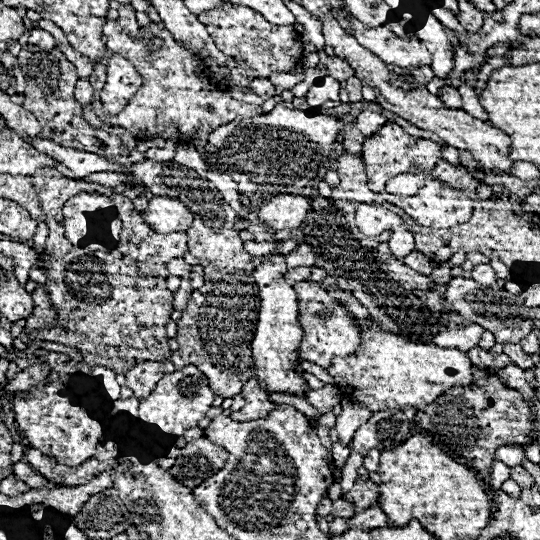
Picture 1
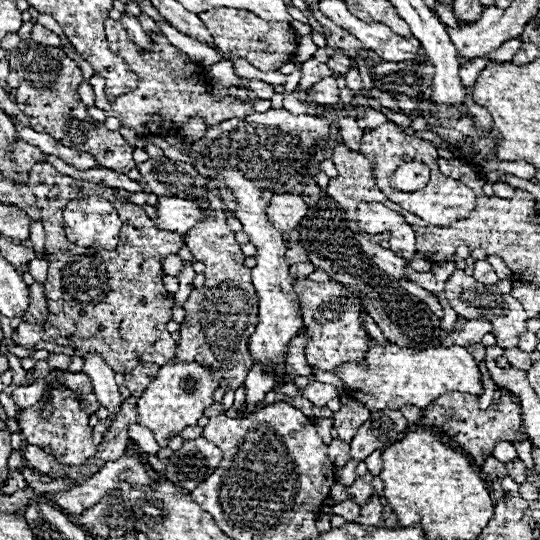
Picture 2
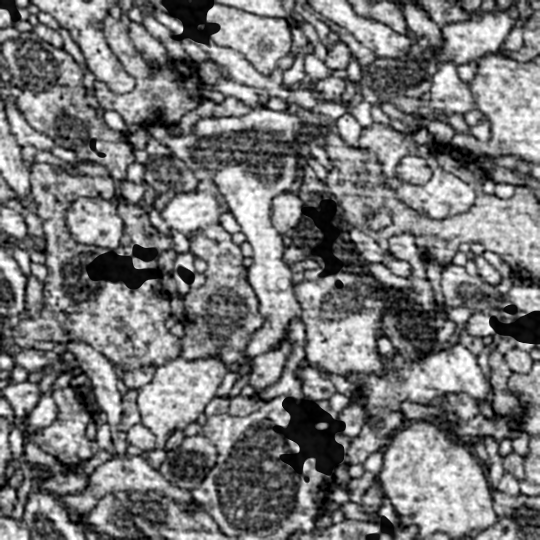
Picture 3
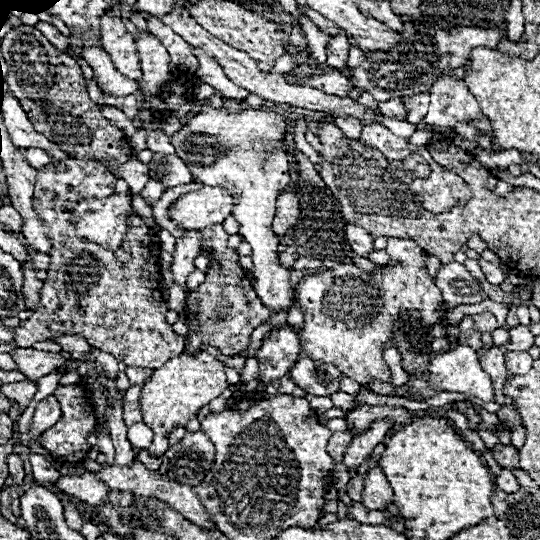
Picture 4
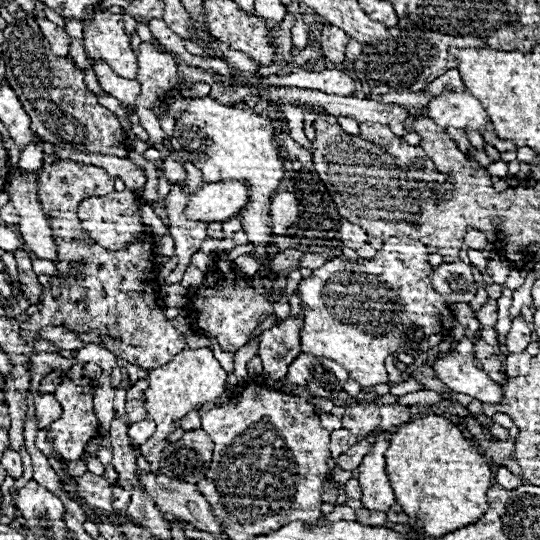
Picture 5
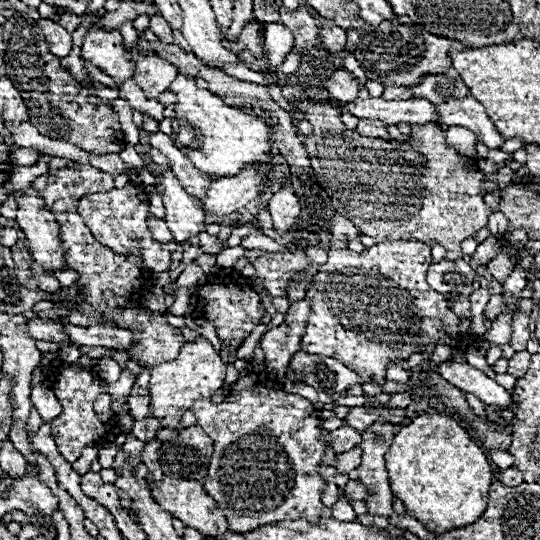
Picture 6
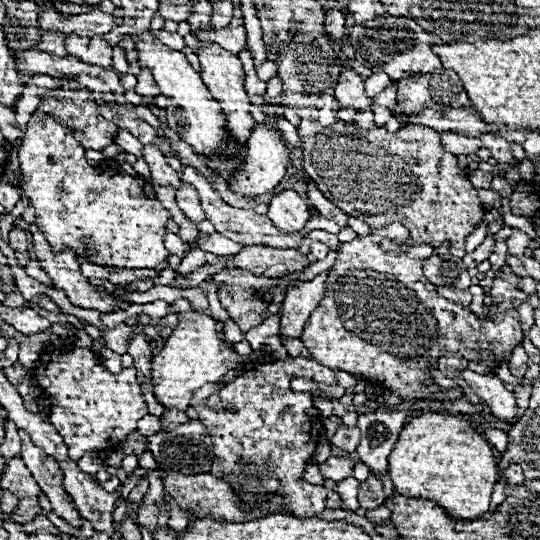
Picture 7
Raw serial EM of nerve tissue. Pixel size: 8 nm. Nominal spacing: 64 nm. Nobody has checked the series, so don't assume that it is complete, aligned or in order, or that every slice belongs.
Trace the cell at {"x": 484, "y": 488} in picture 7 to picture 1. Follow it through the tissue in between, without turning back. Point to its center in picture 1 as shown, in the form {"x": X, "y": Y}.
{"x": 418, "y": 482}

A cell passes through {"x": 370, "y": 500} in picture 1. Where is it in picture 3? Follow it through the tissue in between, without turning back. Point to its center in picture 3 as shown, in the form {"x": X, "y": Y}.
{"x": 357, "y": 487}

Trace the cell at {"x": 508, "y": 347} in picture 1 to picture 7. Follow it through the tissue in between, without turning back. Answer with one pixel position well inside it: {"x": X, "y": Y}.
{"x": 518, "y": 363}

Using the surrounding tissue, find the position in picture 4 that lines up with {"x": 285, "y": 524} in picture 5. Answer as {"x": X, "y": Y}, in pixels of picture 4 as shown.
{"x": 285, "y": 524}

